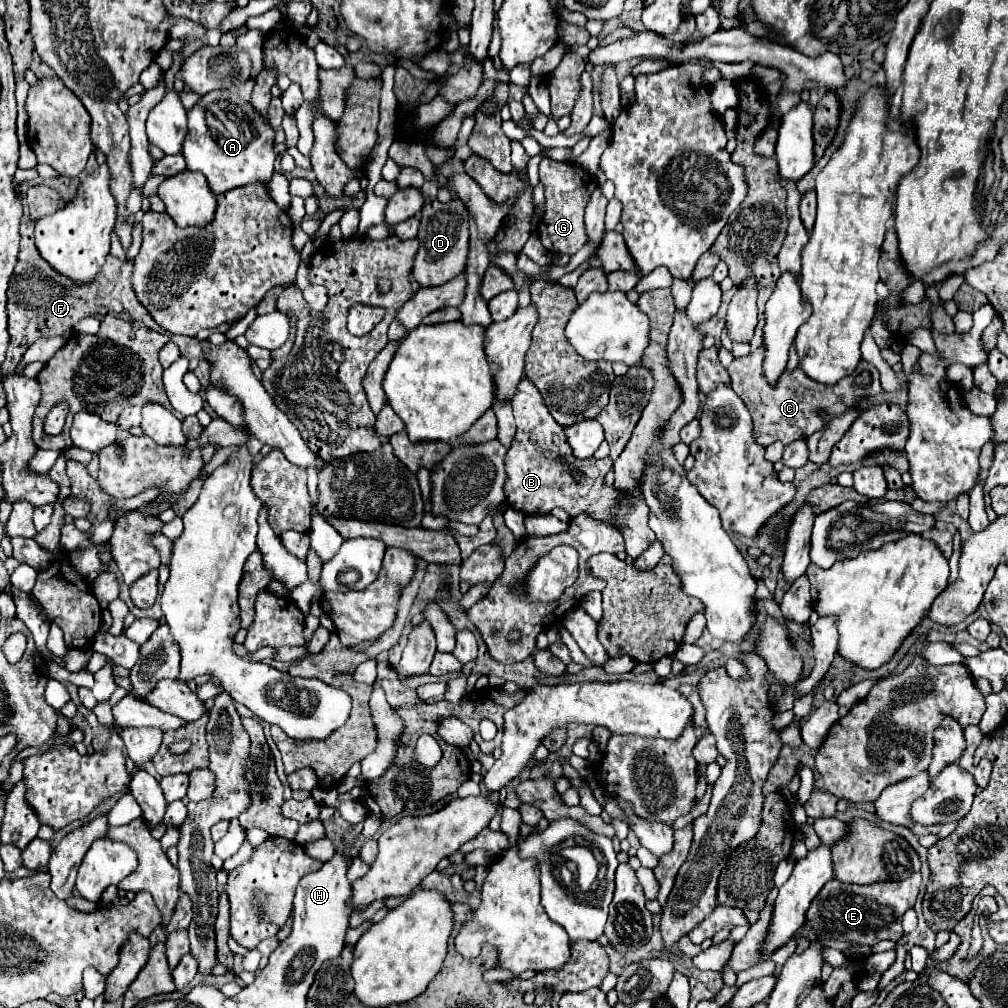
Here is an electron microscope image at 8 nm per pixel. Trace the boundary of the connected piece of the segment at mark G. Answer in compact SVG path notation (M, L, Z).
M544 158L540 162L540 184L546 192L546 212L538 222L538 238L552 254L576 254L586 244L584 208L596 188L596 178L572 162L556 162Z

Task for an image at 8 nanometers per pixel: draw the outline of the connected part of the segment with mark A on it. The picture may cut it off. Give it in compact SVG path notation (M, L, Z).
M216 90L188 110L188 134L182 146L186 168L192 172L202 172L206 176L212 194L222 194L248 184L268 184L274 170L274 138L276 132L272 124L252 108L250 102L230 94L226 90Z

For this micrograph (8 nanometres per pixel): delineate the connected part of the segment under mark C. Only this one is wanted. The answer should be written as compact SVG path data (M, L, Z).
M760 346L758 350L750 352L744 358L736 358L728 366L730 386L742 398L742 402L746 404L746 408L748 408L748 412L752 416L754 438L762 446L768 446L768 444L772 444L776 440L780 440L784 446L788 446L794 440L804 440L806 436L812 436L816 430L822 430L824 424L822 424L822 420L818 416L820 408L840 416L840 414L844 414L848 410L854 410L862 396L882 392L878 376L876 376L876 380L872 380L874 382L872 388L854 388L854 374L848 376L848 378L842 378L834 386L824 386L824 384L812 382L800 368L796 368L794 372L784 370L784 374L780 376L780 382L774 388L770 388L768 382L764 382L764 378L760 376L762 352L764 352L764 346Z

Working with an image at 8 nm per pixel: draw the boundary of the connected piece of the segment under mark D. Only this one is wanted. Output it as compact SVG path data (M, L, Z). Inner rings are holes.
M438 200L424 204L420 220L420 250L414 260L412 276L420 286L442 286L444 282L454 280L462 270L468 254L468 212L464 210L462 200L450 200L440 204Z

